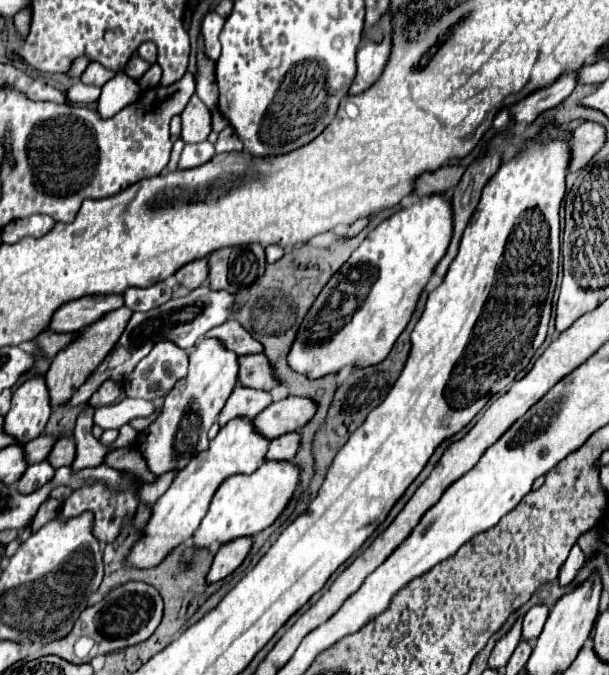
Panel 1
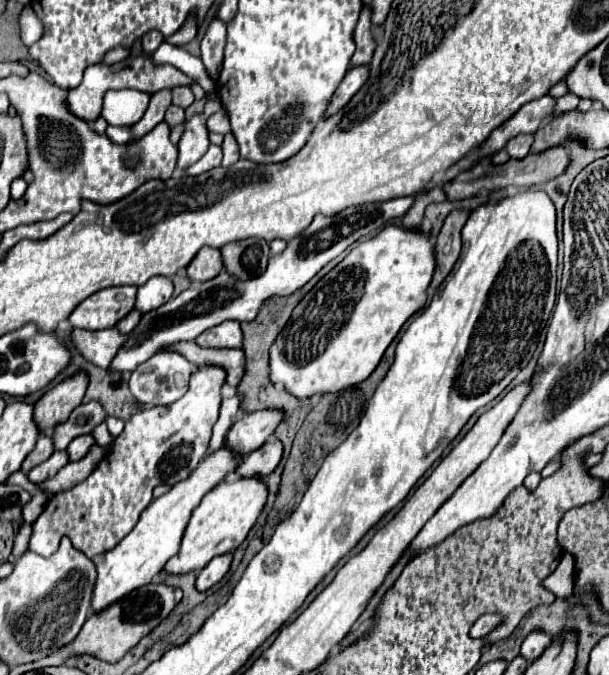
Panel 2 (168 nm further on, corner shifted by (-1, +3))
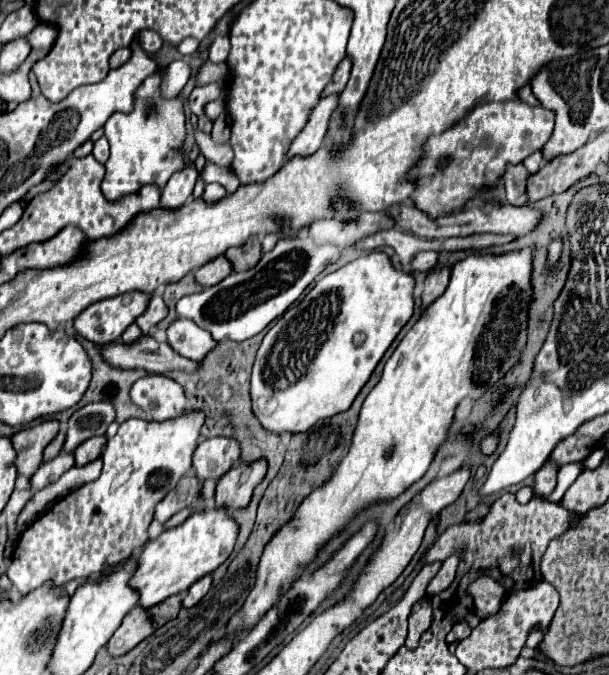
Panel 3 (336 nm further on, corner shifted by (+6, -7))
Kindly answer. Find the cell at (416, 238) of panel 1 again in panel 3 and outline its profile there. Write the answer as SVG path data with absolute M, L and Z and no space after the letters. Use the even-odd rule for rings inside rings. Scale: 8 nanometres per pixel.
M369 252L367 256L361 256L345 266L341 266L339 270L327 274L325 278L321 278L315 288L297 304L297 306L291 306L281 318L279 322L265 334L261 346L259 346L259 352L257 352L257 358L255 358L255 364L253 364L253 374L251 374L251 398L253 398L253 412L255 416L259 418L259 422L271 430L271 432L305 432L309 430L315 422L323 420L323 418L329 418L329 416L335 416L339 412L345 412L351 402L355 400L355 396L359 394L359 390L365 386L365 382L369 380L371 372L375 370L375 366L379 364L379 360L383 358L383 354L387 352L387 348L391 346L391 342L395 340L395 336L399 334L399 330L409 322L409 318L413 316L413 310L415 310L415 300L413 300L413 288L415 288L415 278L413 274L405 272L405 270L399 270L391 264L391 258L383 252Z

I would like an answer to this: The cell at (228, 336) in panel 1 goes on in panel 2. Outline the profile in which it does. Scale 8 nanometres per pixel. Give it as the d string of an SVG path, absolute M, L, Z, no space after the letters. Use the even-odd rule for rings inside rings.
M222 322L196 338L198 346L204 348L240 348L242 346L242 330L238 322Z

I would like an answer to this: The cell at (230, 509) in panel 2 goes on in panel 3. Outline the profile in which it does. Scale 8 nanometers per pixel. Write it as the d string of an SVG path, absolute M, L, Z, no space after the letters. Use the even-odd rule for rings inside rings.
M207 508L193 512L181 526L169 528L159 538L147 542L139 558L139 568L131 580L131 586L141 592L139 604L151 608L165 598L187 590L205 574L211 574L229 558L237 536L239 524L229 516L227 508Z

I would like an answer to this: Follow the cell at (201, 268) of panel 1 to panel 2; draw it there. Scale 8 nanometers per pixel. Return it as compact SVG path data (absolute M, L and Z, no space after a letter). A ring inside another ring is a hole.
M202 248L194 256L194 262L190 262L190 266L186 268L186 274L192 282L204 282L204 280L218 276L222 268L224 268L224 262L222 262L220 250L218 248Z

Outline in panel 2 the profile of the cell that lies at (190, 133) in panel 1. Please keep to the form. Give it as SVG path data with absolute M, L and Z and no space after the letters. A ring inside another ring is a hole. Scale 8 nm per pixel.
M198 114L186 122L186 132L178 144L178 172L184 172L194 162L198 162L208 150L208 128L206 116Z

